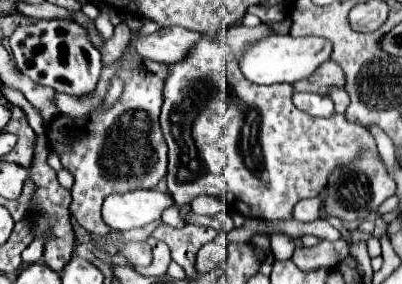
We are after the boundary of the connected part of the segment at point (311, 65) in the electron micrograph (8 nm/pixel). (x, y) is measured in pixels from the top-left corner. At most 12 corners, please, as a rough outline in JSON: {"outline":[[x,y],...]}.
{"outline":[[272,35],[240,69],[260,85],[308,79],[330,59],[322,37]]}

